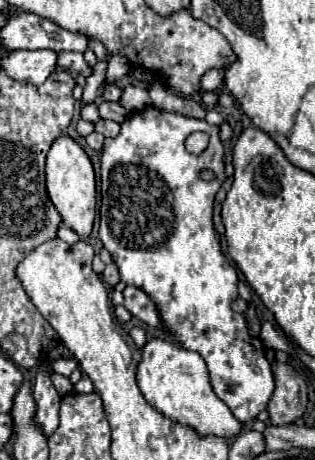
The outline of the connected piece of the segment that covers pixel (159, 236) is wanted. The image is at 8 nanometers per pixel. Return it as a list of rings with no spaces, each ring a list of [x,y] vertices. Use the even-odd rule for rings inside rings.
[[[151,106],[139,112],[131,112],[129,118],[121,124],[119,136],[107,138],[103,146],[99,236],[121,272],[121,280],[125,284],[141,288],[143,292],[147,292],[147,296],[151,296],[151,300],[159,308],[163,328],[183,348],[199,352],[203,356],[211,374],[211,386],[215,394],[231,408],[235,418],[247,424],[255,420],[263,408],[267,408],[275,384],[271,364],[265,358],[263,342],[249,334],[245,316],[231,310],[231,304],[237,298],[237,272],[231,264],[227,264],[211,220],[213,200],[225,178],[227,176],[223,166],[223,144],[219,140],[219,126]],[[195,130],[203,130],[209,134],[209,146],[201,154],[189,154],[183,144],[185,138]],[[203,168],[211,168],[217,178],[213,182],[201,180],[199,172]]]

